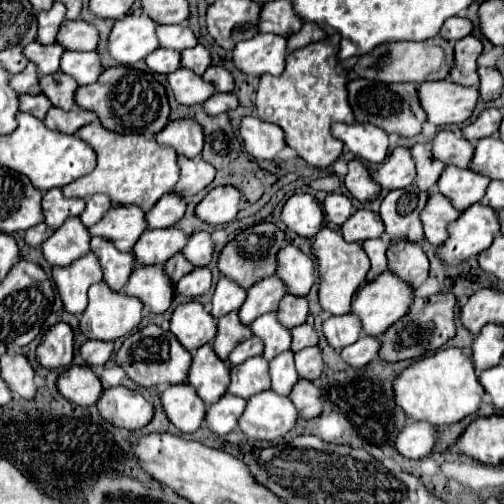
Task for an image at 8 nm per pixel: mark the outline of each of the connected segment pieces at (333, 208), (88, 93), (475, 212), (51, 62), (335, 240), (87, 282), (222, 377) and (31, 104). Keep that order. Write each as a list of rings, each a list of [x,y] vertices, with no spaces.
[[[340,192],[336,194],[330,194],[326,196],[324,200],[324,212],[326,212],[326,218],[336,224],[336,226],[342,226],[350,214],[354,212],[354,206],[352,206],[352,200]]]
[[[130,66],[108,68],[94,84],[80,86],[76,92],[76,104],[96,112],[104,128],[120,134],[156,134],[168,124],[170,114],[166,88],[154,78],[154,74]]]
[[[476,202],[450,226],[448,242],[438,248],[440,258],[448,264],[460,264],[490,248],[496,234],[500,234],[498,212]]]
[[[30,42],[30,44],[24,48],[24,56],[26,56],[30,62],[38,64],[38,72],[42,72],[42,76],[60,70],[60,58],[62,58],[64,52],[66,52],[66,48],[60,46],[60,44],[44,46],[44,44],[40,44],[40,42]]]
[[[324,226],[312,242],[312,252],[318,258],[318,272],[320,272],[320,292],[318,294],[320,294],[322,308],[334,316],[348,314],[352,296],[366,282],[366,274],[370,270],[370,260],[362,244],[350,244],[342,238],[338,230]]]
[[[90,252],[78,258],[70,266],[52,268],[52,278],[58,286],[64,308],[70,314],[82,314],[88,304],[88,298],[86,298],[88,288],[102,280],[102,266],[98,258]]]
[[[204,344],[194,354],[188,382],[196,388],[198,396],[206,404],[214,404],[222,394],[226,394],[226,386],[230,384],[230,370],[230,364],[220,360],[210,344]]]
[[[22,94],[22,108],[20,110],[30,112],[42,120],[50,108],[52,108],[52,104],[50,104],[50,100],[46,100],[44,94],[36,94],[36,96]]]

